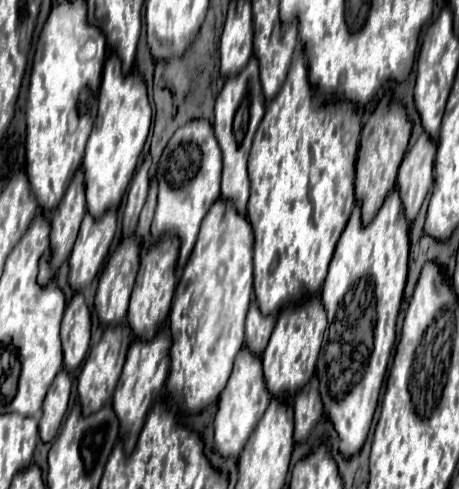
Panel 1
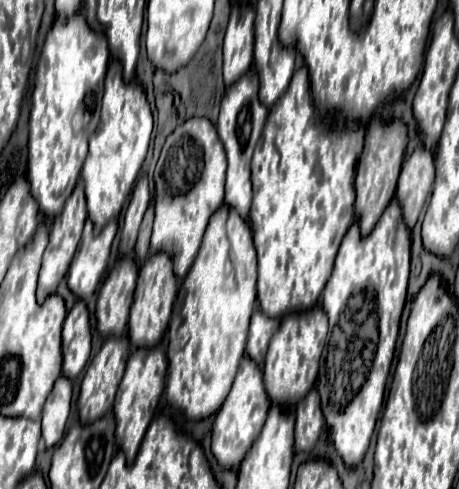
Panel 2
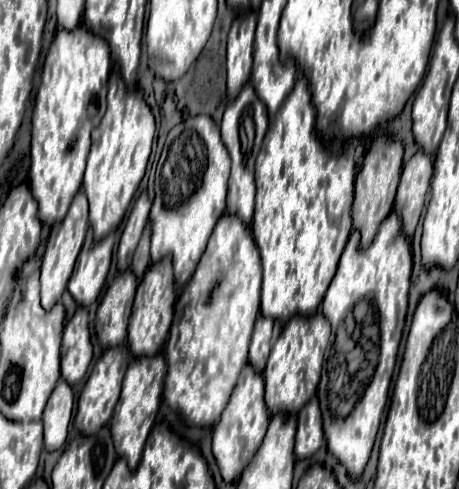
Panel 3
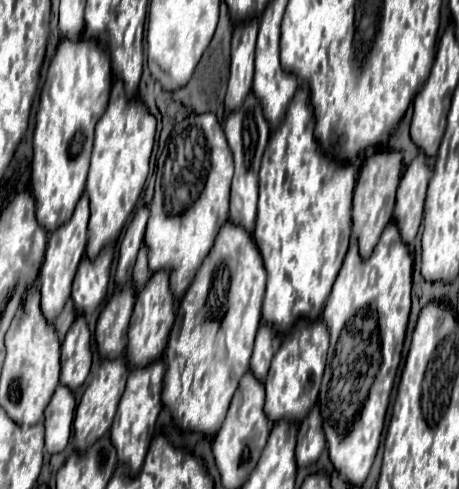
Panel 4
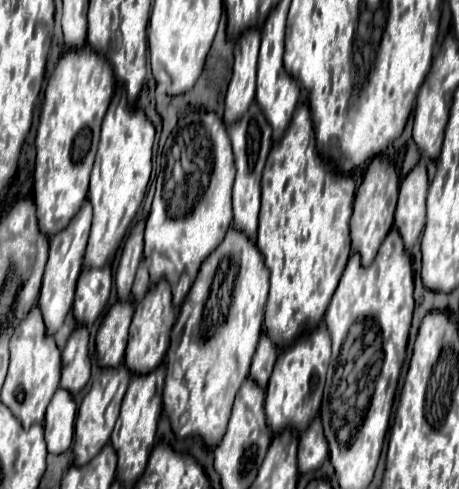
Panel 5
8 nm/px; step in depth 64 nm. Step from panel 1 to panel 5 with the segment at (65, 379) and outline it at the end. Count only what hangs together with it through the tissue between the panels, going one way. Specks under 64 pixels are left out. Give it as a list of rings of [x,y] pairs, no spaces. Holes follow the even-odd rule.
[[[58,388],[52,402],[46,408],[46,446],[50,454],[62,454],[72,444],[74,436],[74,418],[76,418],[76,402],[70,392]]]

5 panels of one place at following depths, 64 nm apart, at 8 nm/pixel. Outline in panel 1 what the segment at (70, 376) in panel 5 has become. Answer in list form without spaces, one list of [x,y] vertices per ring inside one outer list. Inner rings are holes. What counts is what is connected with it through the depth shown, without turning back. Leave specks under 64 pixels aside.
[[[76,292],[66,306],[60,338],[64,348],[64,368],[74,372],[84,360],[90,344],[90,312],[82,292]]]

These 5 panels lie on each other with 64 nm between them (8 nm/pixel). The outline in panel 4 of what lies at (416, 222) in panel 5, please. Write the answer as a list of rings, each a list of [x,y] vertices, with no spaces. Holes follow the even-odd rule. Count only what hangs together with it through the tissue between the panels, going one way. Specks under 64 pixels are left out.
[[[420,152],[404,170],[398,194],[396,194],[396,208],[394,208],[394,222],[400,228],[402,240],[412,244],[422,222],[424,212],[424,198],[426,188],[430,182],[430,168],[426,164],[426,156]]]

